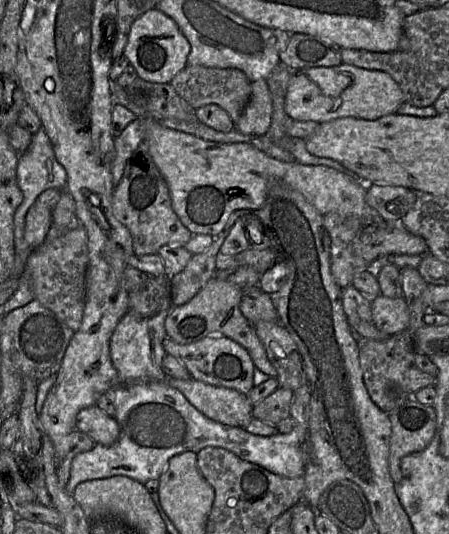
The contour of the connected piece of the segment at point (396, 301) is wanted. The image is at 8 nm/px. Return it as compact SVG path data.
M379 295L372 299L372 323L388 336L407 328L410 314L404 297L389 298Z

